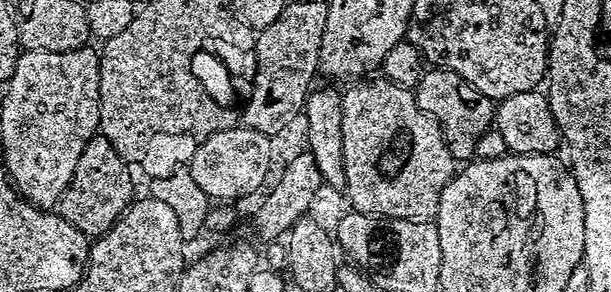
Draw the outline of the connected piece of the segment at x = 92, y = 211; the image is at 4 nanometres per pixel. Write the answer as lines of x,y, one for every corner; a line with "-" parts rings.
96,133
85,145
81,153
81,161
77,161
77,169
65,189
65,193
57,204
58,214
62,215
69,225
81,229
88,237
104,235
108,229
125,214
133,202
131,194
135,191
135,183
131,180
132,168
109,145
109,141
101,133

